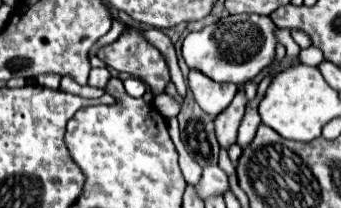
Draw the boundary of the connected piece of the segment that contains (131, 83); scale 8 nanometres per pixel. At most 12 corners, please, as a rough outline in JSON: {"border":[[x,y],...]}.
{"border":[[128,77],[124,87],[130,95],[142,97],[146,85],[136,77]]}

